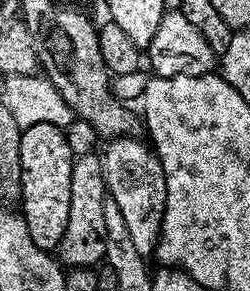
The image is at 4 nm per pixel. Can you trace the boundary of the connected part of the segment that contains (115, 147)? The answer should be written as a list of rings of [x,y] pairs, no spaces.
[[[120,137],[106,144],[107,152],[102,152],[103,176],[110,199],[117,201],[117,209],[121,209],[121,217],[125,217],[125,225],[133,240],[137,253],[144,257],[155,254],[159,243],[161,221],[165,209],[165,173],[158,155],[146,142],[136,137]]]

